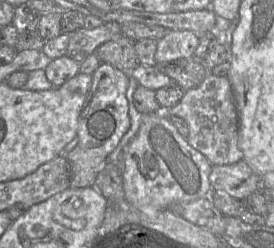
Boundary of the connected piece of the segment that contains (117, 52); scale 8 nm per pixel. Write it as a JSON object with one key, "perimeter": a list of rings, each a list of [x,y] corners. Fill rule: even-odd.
{"perimeter":[[[122,35],[105,42],[94,53],[101,63],[108,63],[124,74],[131,75],[133,70],[139,66],[134,46],[134,41]]]}

